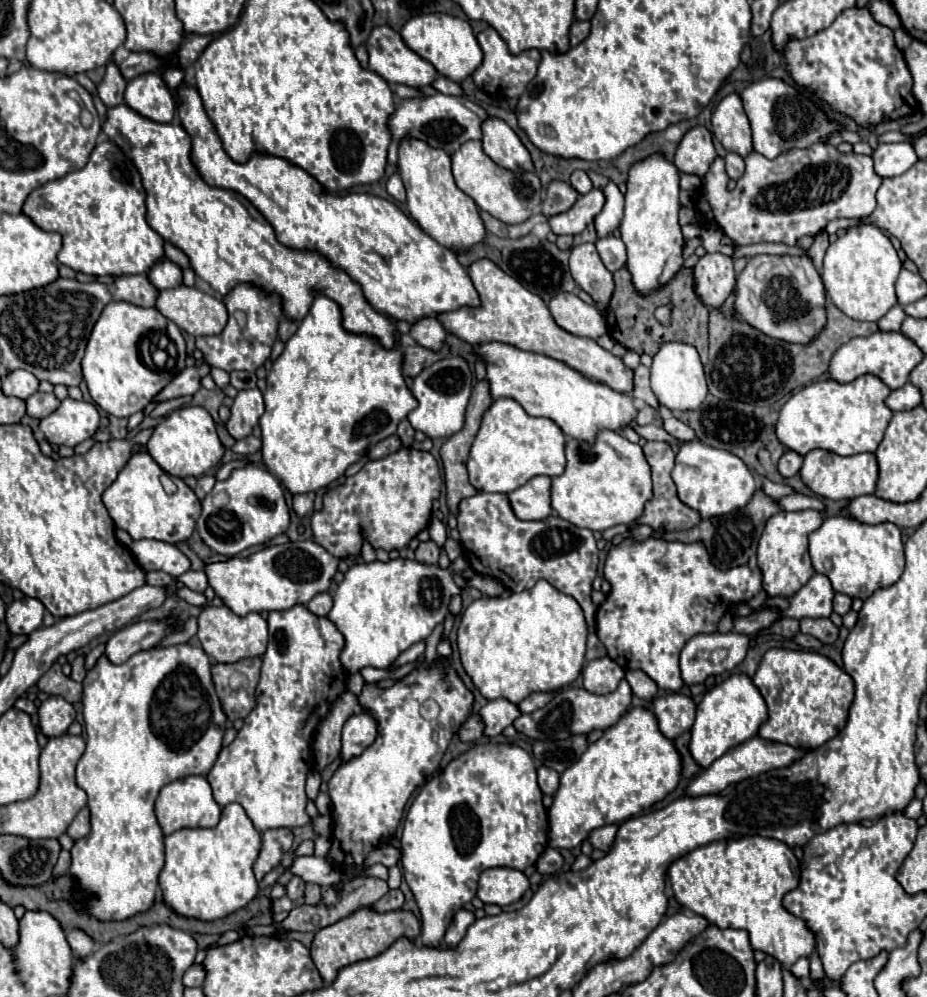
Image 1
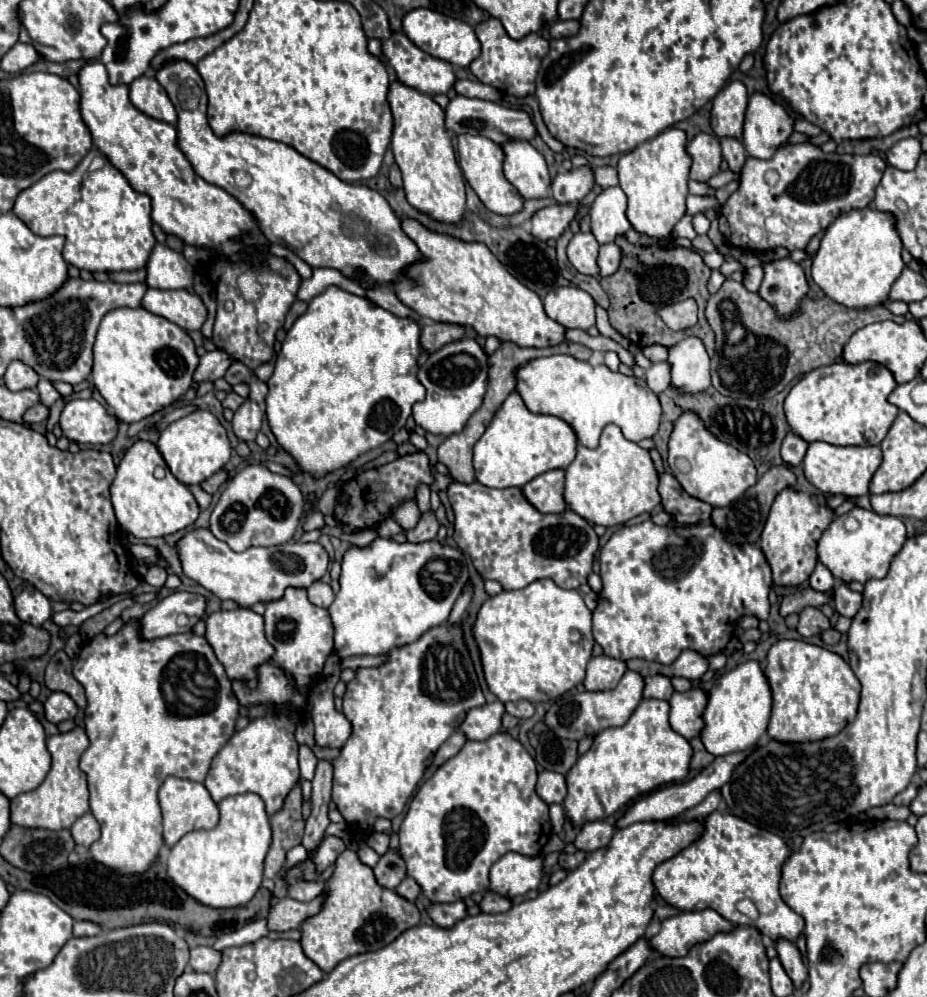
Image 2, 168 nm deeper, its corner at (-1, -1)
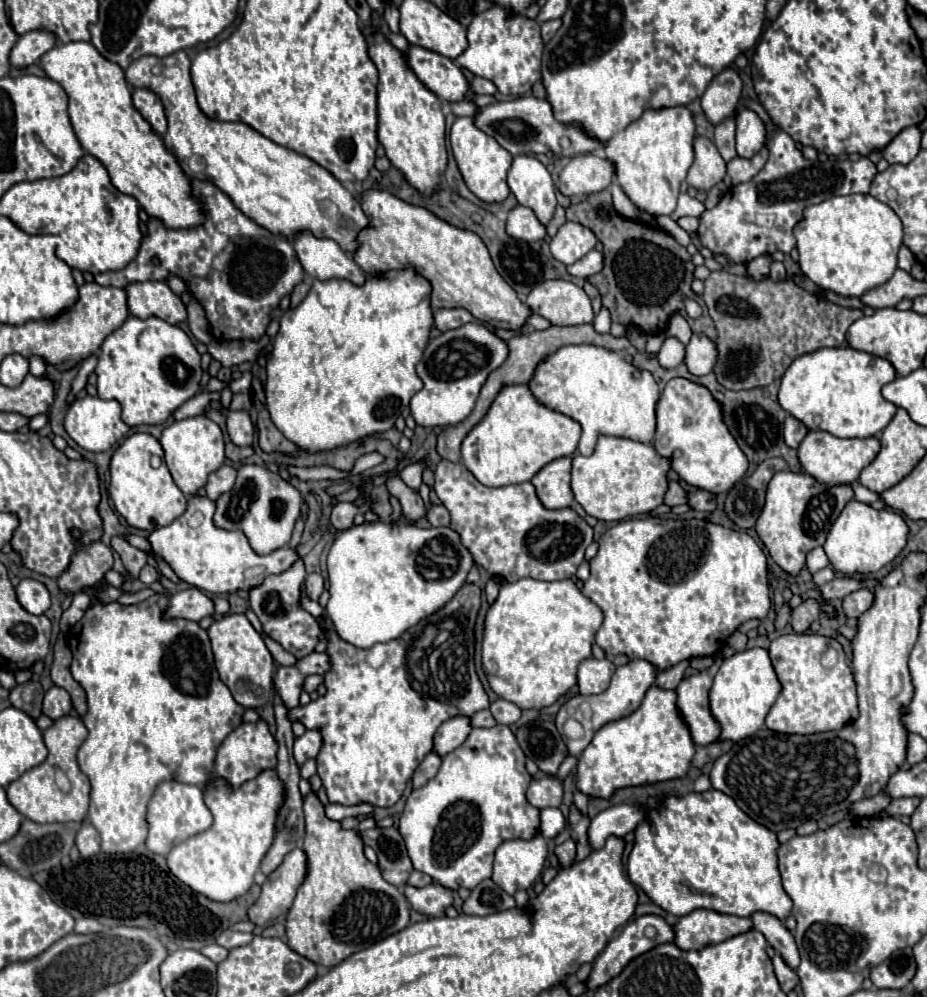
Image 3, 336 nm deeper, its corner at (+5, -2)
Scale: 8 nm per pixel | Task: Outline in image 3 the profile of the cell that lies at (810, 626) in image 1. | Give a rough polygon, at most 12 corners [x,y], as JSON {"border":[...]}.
{"border":[[812,599],[792,611],[792,629],[806,633],[820,613]]}

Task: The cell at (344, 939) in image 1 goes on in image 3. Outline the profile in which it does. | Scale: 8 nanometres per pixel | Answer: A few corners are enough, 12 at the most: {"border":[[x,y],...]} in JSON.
{"border":[[304,799],[288,945],[336,967],[410,923],[358,831]]}

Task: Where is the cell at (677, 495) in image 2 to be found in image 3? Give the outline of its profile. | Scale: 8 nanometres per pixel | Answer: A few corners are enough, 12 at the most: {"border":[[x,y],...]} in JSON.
{"border":[[688,491],[688,505],[696,511],[716,509],[708,491]]}

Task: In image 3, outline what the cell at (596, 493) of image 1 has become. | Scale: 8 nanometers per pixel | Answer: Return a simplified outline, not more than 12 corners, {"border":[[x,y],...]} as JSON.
{"border":[[600,435],[572,455],[588,515],[622,521],[662,505],[670,461]]}

